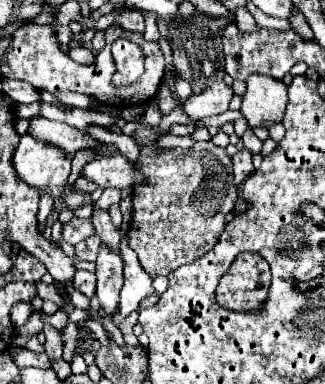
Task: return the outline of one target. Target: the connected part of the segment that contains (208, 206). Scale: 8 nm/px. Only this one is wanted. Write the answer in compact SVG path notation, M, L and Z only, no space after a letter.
M213 140L195 142L193 148L167 148L159 152L153 160L151 156L139 156L135 162L139 174L145 178L145 184L133 186L133 220L129 230L129 246L137 252L143 270L155 276L169 276L181 264L191 264L203 254L207 254L219 240L219 234L225 226L225 216L233 210L239 192L233 182L233 162L227 156L227 150L215 146Z

